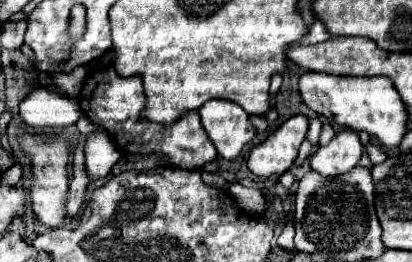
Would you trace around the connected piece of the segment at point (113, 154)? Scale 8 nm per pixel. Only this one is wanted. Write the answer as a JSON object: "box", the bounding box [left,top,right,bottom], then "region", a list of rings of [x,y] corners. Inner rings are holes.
{"box":[84,127,120,183],"region":[[[100,127],[94,135],[90,135],[90,139],[86,139],[84,155],[86,155],[86,161],[84,161],[86,175],[94,183],[106,179],[112,167],[120,159],[118,147],[112,143],[110,135],[106,135],[106,129],[100,129]]]}

